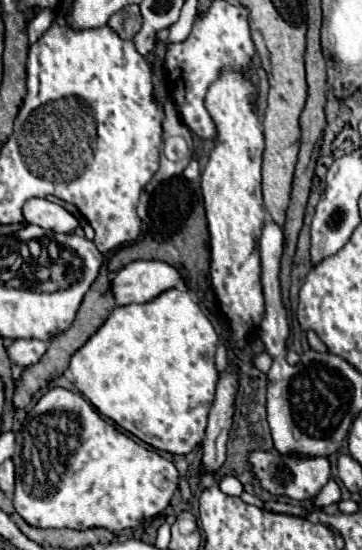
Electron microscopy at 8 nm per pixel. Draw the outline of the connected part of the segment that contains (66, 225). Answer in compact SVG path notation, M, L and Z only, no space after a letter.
M32 198L24 204L24 218L28 224L66 234L74 232L80 226L80 222L66 208L42 198Z

